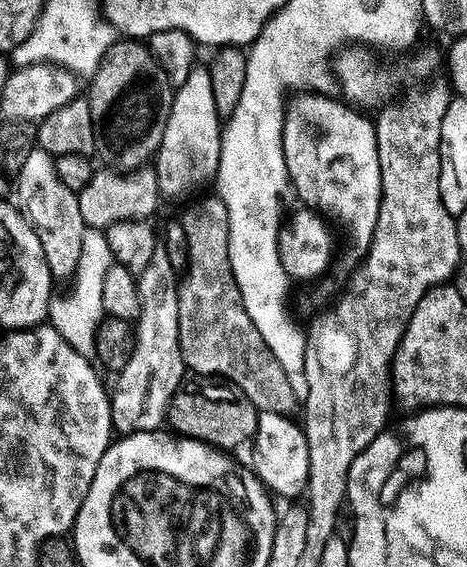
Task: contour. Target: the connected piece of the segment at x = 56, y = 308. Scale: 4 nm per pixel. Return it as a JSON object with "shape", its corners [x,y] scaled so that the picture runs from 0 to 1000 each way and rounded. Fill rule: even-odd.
{"shape":[[[184,402],[178,409],[178,444],[169,444],[169,466],[152,492],[156,513],[141,526],[122,522],[107,531],[103,566],[131,587],[135,600],[143,600],[171,624],[206,626],[203,593],[227,559],[221,543],[221,494],[244,467],[242,446],[225,422],[225,406]]]}

